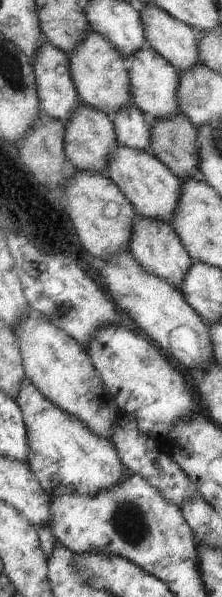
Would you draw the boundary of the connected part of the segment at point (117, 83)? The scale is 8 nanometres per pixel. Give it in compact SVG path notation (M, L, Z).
M86 30L86 37L77 41L77 46L67 58L69 72L82 103L99 109L106 115L133 105L124 57L101 33Z

